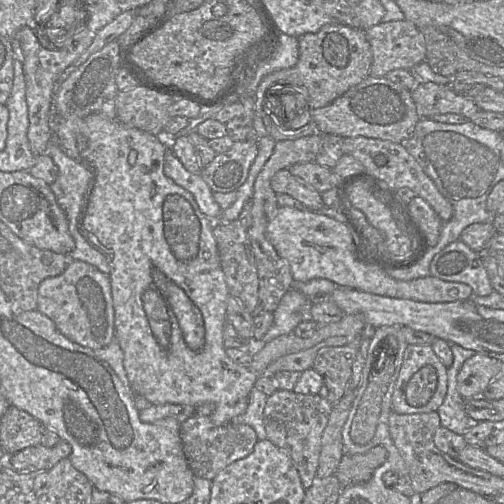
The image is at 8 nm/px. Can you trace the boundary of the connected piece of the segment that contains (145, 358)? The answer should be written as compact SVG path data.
M52 111L49 126L52 138L66 155L85 164L90 170L89 190L79 213L78 229L84 238L104 255L109 266L115 340L124 353L123 364L132 392L146 398L150 404L171 403L197 407L210 401L215 404L215 410L209 416L212 422L216 425L231 423L236 416L243 414L247 409L249 395L259 375L250 370L247 365L234 363L225 352L223 328L227 321L226 308L230 294L213 235L214 224L201 212L193 195L164 174L164 158L169 149L169 140L164 140L163 137L137 128L125 126L117 119L108 119L98 113L85 117L63 117Z

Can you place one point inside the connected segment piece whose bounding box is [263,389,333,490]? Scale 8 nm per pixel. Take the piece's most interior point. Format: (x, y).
(294, 422)

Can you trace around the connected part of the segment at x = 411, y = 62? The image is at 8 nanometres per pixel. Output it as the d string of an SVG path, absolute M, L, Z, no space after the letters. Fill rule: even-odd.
M406 19L379 23L365 34L372 50L371 77L384 77L396 69L410 70L426 59L423 35Z

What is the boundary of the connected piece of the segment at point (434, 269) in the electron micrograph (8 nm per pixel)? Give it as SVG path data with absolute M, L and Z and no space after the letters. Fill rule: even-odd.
M460 239L434 256L430 274L443 281L467 284L475 296L487 296L494 291L483 265L482 253L473 251Z

